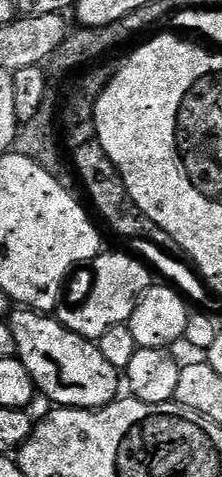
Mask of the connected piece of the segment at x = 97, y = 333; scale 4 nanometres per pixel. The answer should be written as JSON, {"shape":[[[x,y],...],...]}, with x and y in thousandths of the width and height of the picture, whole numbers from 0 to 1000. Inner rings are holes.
{"shape":[[[455,528],[405,556],[414,608],[401,610],[378,639],[320,648],[302,635],[275,637],[261,648],[270,675],[315,694],[423,717],[446,717],[450,706],[477,702],[477,694],[495,694],[495,686],[577,675],[586,660],[604,660],[604,644],[622,644],[631,621],[694,593],[689,566],[644,545],[635,547],[577,530]]]}

